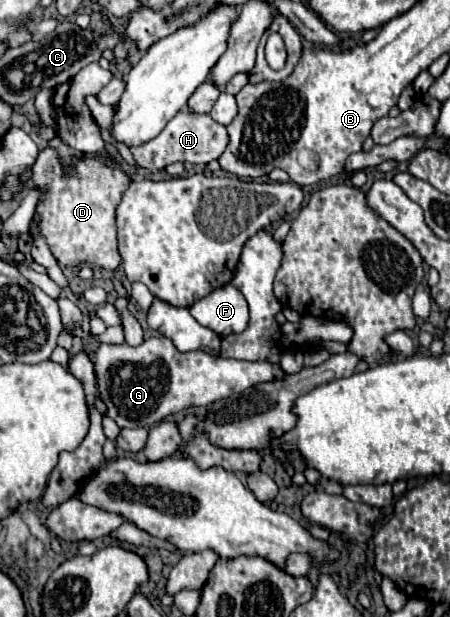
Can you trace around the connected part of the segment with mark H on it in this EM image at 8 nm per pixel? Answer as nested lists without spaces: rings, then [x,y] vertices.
[[[178,112],[158,134],[154,140],[132,148],[132,156],[138,166],[146,170],[162,170],[172,162],[190,162],[190,164],[208,164],[210,160],[218,160],[224,148],[228,146],[228,132],[222,124],[214,122],[208,114],[192,114],[192,112]]]

